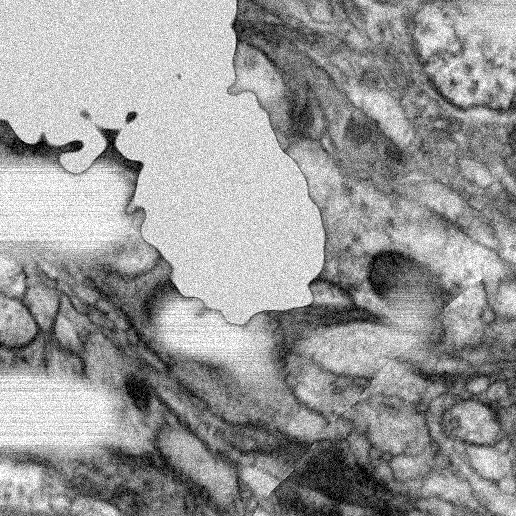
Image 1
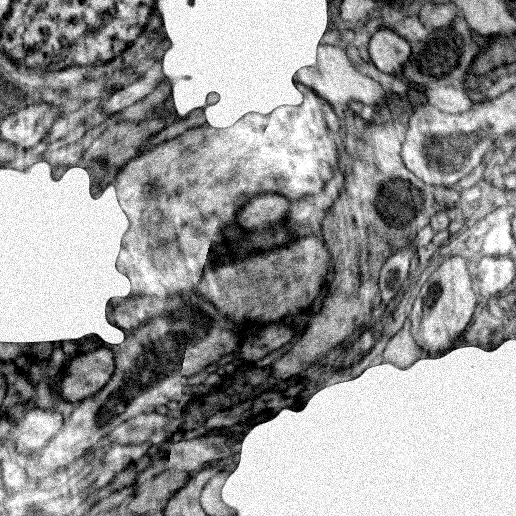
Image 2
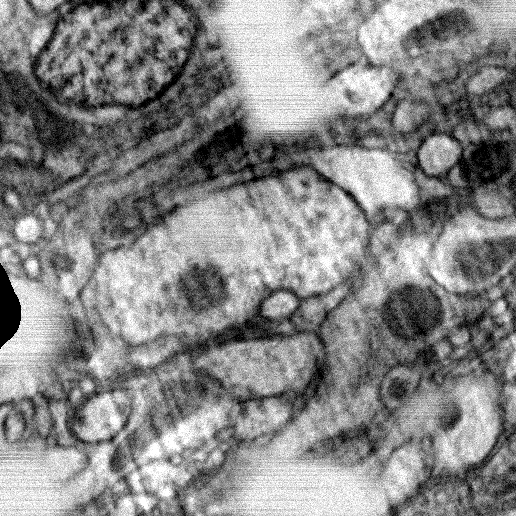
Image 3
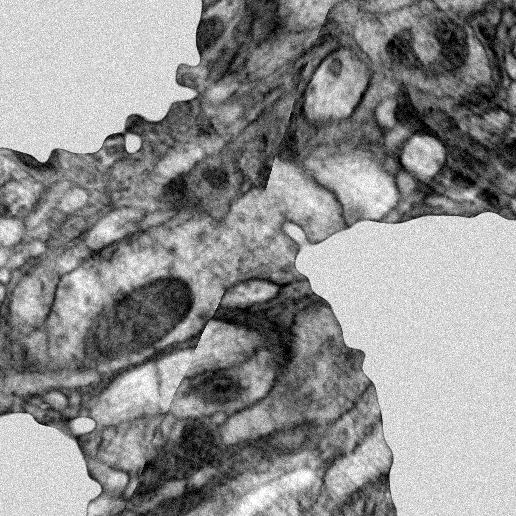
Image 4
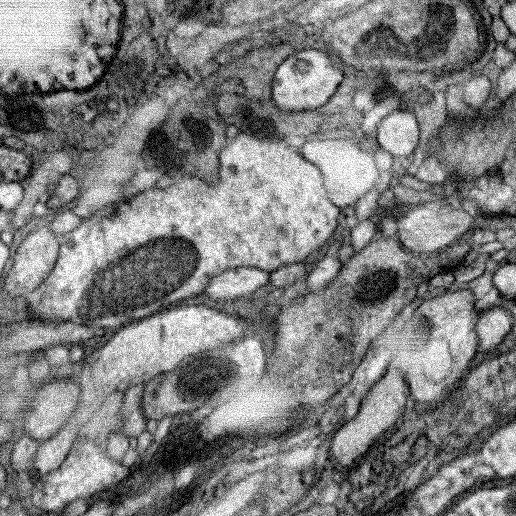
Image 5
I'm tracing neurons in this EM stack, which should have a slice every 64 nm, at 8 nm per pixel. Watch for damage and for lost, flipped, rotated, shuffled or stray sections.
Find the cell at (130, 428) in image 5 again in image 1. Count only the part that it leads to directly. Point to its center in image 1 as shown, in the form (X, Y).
(394, 427)

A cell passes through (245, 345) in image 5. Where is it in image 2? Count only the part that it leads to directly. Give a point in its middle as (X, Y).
(274, 337)

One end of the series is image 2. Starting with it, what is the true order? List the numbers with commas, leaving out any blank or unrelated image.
2, 3, 1, 4, 5

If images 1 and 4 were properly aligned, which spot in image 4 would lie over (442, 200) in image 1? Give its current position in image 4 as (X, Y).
(118, 225)

